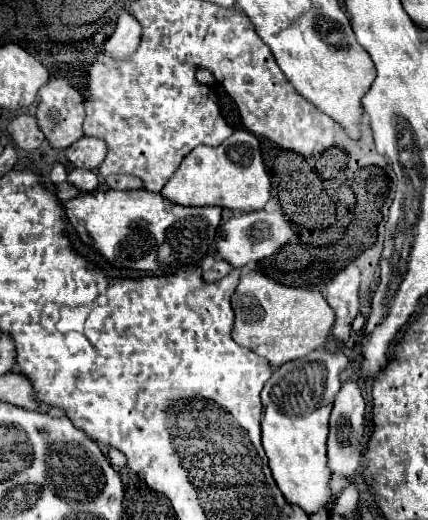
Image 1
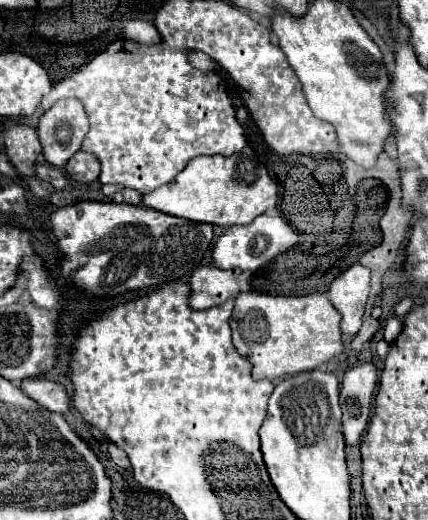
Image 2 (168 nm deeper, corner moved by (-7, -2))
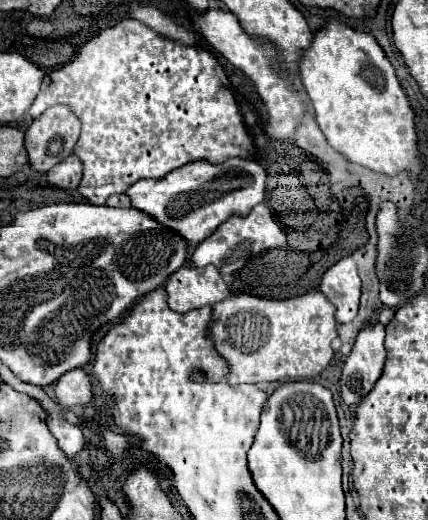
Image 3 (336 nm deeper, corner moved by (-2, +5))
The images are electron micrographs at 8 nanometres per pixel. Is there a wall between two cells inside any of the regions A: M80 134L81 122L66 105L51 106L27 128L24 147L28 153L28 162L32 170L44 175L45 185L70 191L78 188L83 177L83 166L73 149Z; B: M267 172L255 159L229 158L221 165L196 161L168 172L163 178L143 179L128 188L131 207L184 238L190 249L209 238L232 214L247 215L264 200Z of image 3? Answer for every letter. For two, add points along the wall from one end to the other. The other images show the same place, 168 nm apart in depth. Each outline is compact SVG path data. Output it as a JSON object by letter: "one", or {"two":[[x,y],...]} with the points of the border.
{"A":{"two":[[72,153],[57,163],[42,174]]},"B":"one"}

